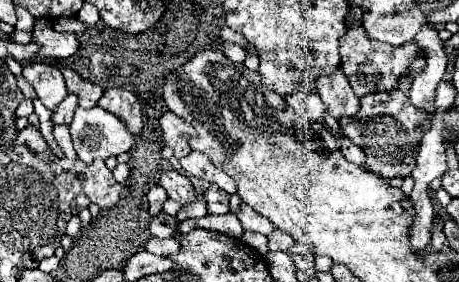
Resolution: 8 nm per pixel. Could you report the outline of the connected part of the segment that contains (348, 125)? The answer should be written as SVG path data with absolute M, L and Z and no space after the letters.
M418 60L414 64L414 68L410 68L410 78L402 80L402 88L398 88L398 92L382 92L382 94L374 94L374 96L364 96L360 100L360 110L354 116L342 116L340 128L342 132L354 142L358 144L364 154L366 154L366 168L386 180L392 178L404 178L408 176L414 166L416 166L416 154L420 148L420 140L422 140L422 126L420 122L426 118L422 116L420 110L416 110L410 100L408 100L408 90L410 90L410 82L412 76L420 70L424 70L426 60Z

